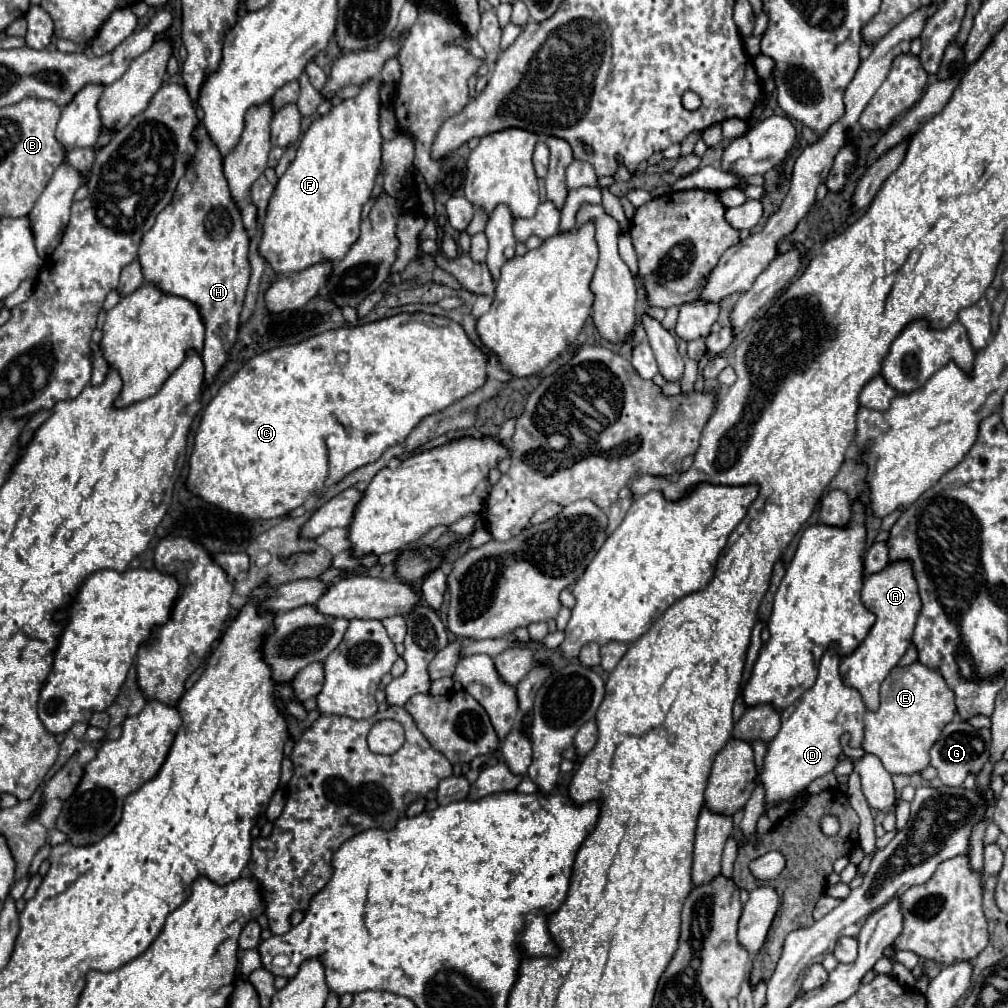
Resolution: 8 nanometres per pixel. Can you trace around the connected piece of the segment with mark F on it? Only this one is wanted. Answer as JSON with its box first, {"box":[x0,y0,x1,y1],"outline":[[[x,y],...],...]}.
{"box":[261,81,381,273],"outline":[[[365,81],[359,95],[343,99],[305,131],[297,157],[275,185],[263,225],[261,255],[277,273],[295,273],[323,259],[339,261],[359,239],[361,207],[381,171],[381,83]]]}

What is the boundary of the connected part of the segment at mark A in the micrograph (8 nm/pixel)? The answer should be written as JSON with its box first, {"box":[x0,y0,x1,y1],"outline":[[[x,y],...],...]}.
{"box":[841,559,921,709],"outline":[[[909,559],[891,561],[885,569],[867,575],[861,591],[861,601],[875,613],[877,619],[867,637],[863,639],[863,643],[853,653],[841,659],[841,677],[849,687],[861,693],[867,709],[877,709],[879,687],[911,645],[915,621],[921,611],[921,597],[913,575],[913,563]]]}

